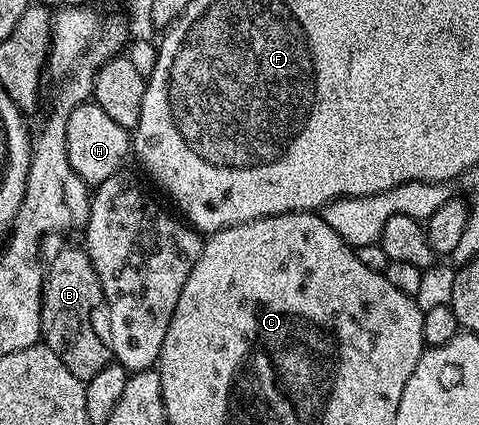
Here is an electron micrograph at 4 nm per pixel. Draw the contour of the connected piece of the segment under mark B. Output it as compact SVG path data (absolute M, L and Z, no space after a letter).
M60 249L53 255L52 262L47 262L42 287L40 336L43 344L54 351L58 359L62 359L66 371L70 371L74 379L85 383L94 379L94 375L98 375L98 371L113 360L107 340L92 322L92 312L101 308L103 299L98 271L94 271L94 263L90 263L87 249Z

